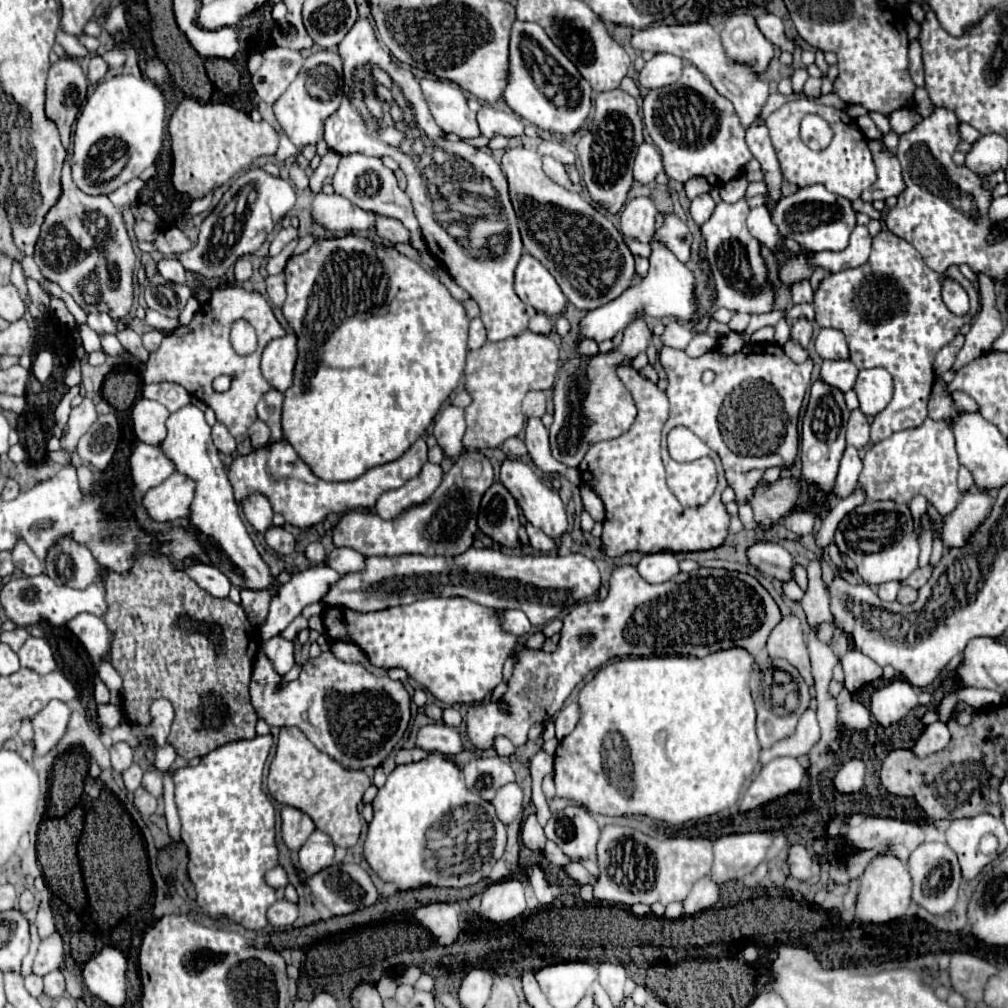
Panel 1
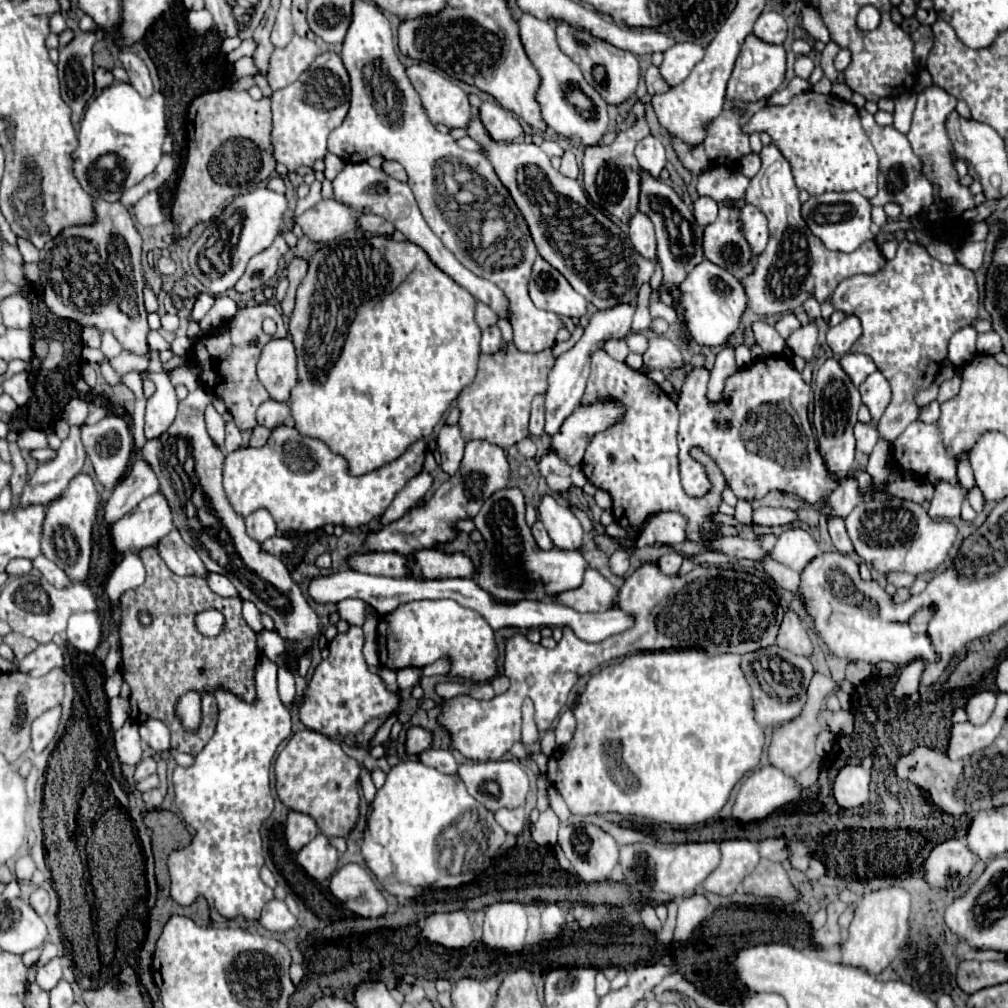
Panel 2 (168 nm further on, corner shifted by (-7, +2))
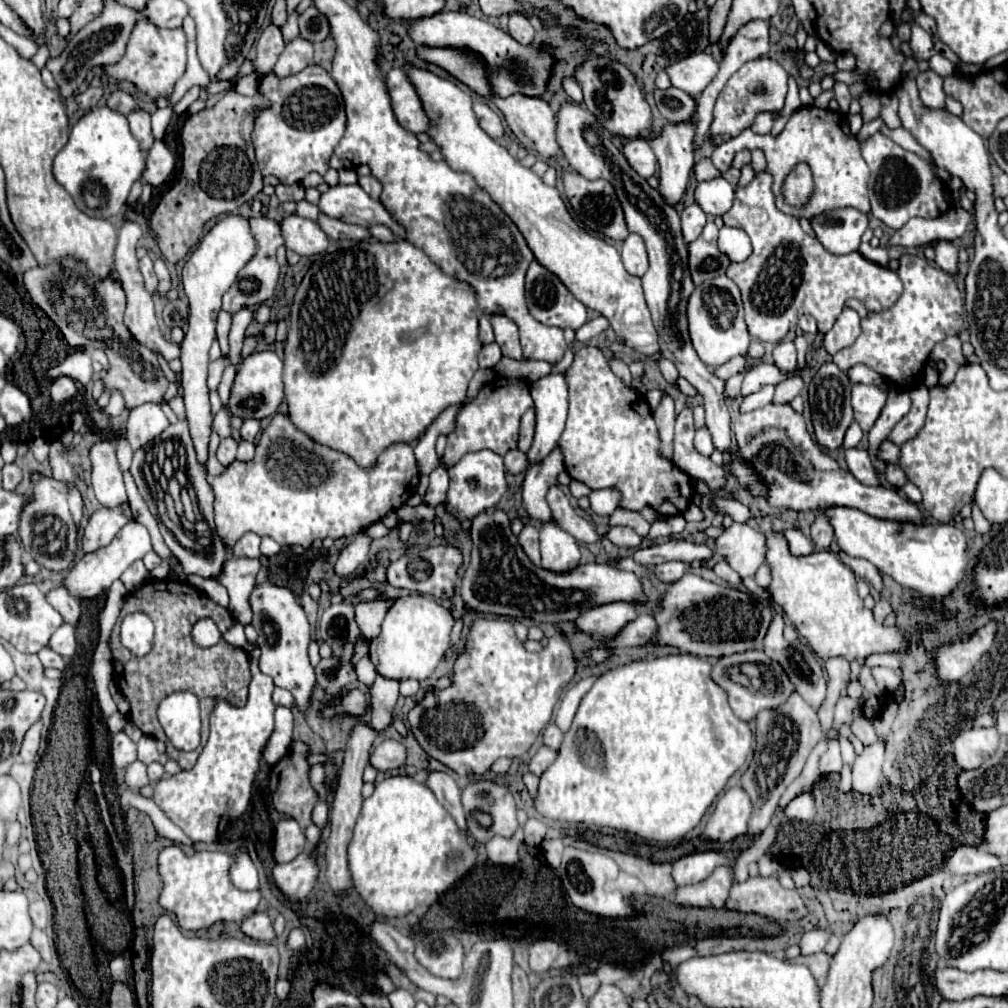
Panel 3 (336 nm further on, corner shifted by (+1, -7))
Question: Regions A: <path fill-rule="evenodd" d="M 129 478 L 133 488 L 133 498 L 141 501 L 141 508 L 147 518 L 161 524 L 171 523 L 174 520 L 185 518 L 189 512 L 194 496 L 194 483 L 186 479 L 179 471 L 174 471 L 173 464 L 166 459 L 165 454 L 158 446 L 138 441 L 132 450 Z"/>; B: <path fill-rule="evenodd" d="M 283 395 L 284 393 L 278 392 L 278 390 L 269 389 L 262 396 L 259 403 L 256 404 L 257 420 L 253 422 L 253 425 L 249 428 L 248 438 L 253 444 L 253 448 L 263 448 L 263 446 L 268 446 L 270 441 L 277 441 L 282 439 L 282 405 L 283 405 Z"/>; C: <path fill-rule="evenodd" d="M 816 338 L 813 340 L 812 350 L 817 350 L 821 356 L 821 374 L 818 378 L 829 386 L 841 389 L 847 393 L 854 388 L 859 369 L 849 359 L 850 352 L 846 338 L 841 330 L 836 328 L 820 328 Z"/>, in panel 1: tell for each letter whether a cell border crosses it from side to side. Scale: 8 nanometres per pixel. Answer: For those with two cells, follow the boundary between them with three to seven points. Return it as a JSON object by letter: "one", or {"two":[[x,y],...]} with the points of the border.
{"A":{"two":[[174,471],[161,483],[150,487],[138,499]]},"B":{"two":[[257,419],[260,419],[269,428],[270,440]]},"C":{"two":[[848,358],[825,359],[821,361]]}}

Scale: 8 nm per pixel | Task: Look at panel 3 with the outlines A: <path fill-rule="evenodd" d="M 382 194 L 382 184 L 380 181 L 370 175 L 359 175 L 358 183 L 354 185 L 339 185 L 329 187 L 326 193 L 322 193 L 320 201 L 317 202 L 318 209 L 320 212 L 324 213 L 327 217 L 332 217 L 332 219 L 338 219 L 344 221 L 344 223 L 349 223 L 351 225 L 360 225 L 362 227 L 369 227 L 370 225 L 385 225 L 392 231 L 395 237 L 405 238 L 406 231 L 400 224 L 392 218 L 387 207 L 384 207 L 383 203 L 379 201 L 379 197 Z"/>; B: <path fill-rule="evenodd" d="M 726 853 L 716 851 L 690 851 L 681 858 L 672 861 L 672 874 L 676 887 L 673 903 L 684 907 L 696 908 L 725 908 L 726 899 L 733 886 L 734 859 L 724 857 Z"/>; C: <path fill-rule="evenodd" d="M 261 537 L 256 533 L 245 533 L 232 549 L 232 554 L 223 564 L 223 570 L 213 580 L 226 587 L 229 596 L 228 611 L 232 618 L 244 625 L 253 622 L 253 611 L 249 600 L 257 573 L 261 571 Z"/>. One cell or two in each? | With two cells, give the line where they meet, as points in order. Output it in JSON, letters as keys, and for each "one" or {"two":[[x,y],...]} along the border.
{"A":{"two":[[357,184],[368,193],[378,200]]},"B":{"two":[[732,867],[718,866],[699,882],[677,886]]},"C":{"two":[[230,557],[244,557],[257,558]]}}

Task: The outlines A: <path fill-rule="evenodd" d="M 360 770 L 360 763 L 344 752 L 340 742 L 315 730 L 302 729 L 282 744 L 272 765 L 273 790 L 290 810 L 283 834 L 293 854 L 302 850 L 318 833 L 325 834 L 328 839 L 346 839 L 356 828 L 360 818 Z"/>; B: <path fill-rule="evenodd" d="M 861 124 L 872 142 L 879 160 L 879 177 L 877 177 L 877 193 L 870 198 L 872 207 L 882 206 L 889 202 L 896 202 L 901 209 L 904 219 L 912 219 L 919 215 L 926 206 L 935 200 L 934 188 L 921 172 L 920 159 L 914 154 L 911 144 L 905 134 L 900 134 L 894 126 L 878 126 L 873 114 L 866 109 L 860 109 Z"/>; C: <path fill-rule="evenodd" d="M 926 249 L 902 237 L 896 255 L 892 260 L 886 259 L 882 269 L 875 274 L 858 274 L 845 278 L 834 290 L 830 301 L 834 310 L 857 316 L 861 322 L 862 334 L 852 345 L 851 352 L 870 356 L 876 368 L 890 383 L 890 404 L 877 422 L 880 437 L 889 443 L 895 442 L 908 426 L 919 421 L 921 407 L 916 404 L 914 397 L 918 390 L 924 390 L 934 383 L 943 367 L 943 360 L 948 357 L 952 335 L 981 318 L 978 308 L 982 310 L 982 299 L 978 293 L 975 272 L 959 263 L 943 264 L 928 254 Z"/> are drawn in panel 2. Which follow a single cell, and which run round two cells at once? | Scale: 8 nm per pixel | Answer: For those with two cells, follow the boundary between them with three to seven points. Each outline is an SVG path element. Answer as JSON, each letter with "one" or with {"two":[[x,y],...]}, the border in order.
{"A":{"two":[[290,811],[307,813],[315,822],[319,832]]},"B":"one","C":"one"}

